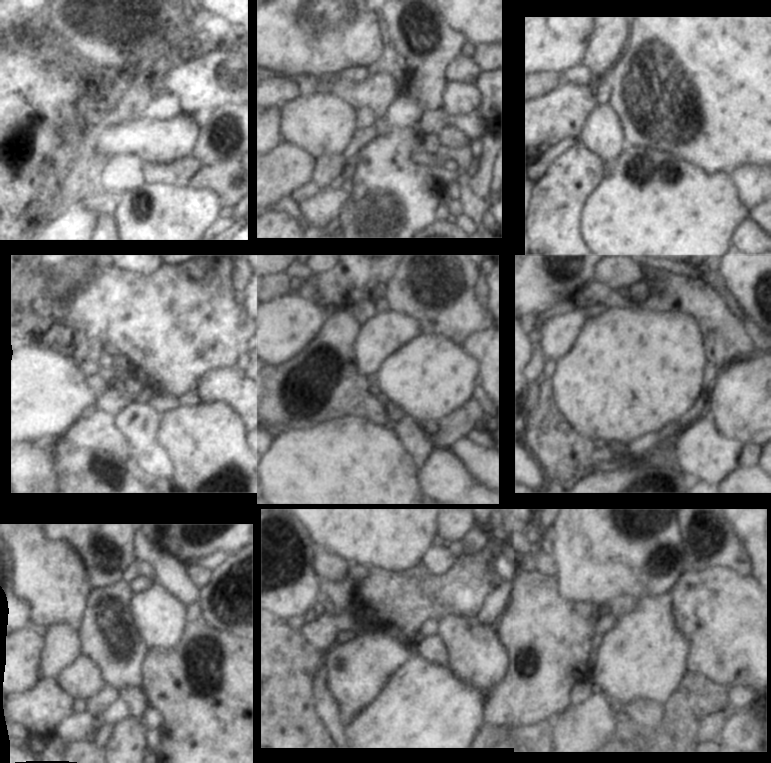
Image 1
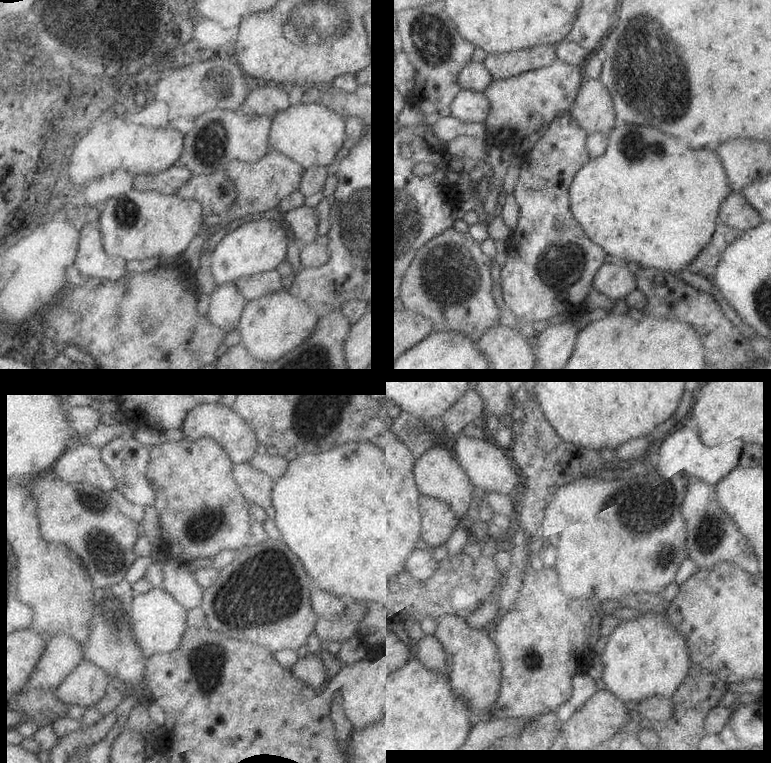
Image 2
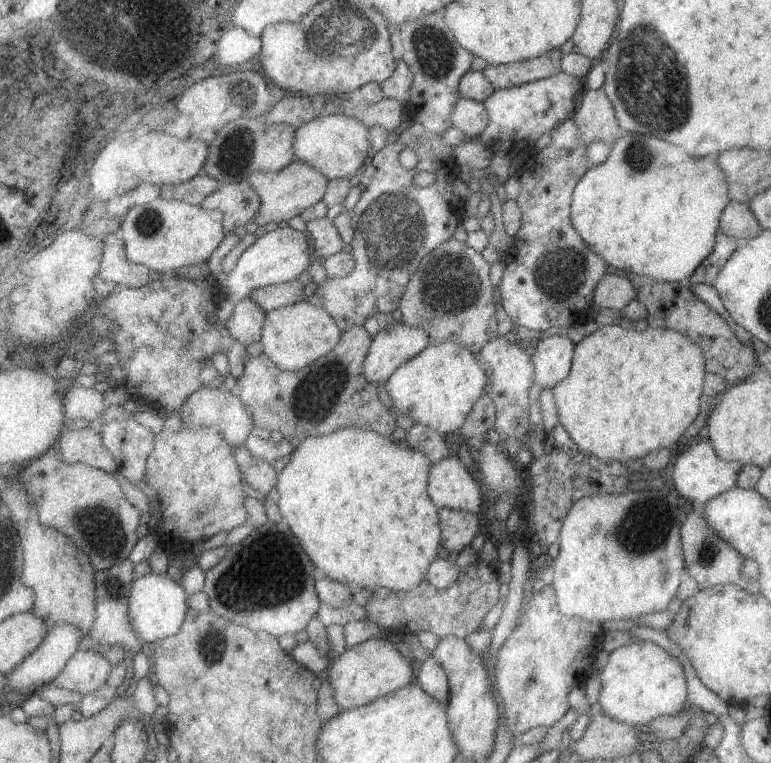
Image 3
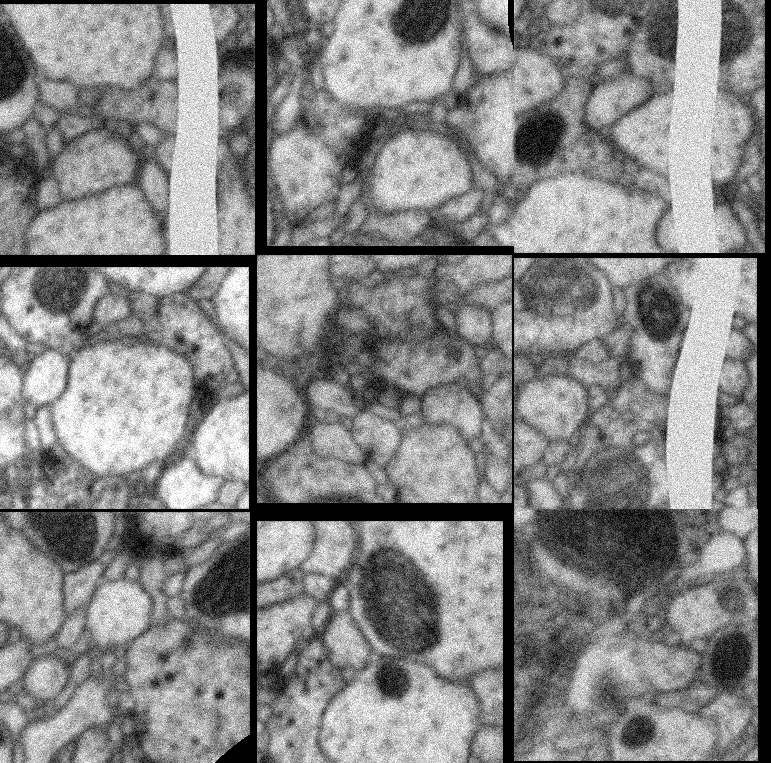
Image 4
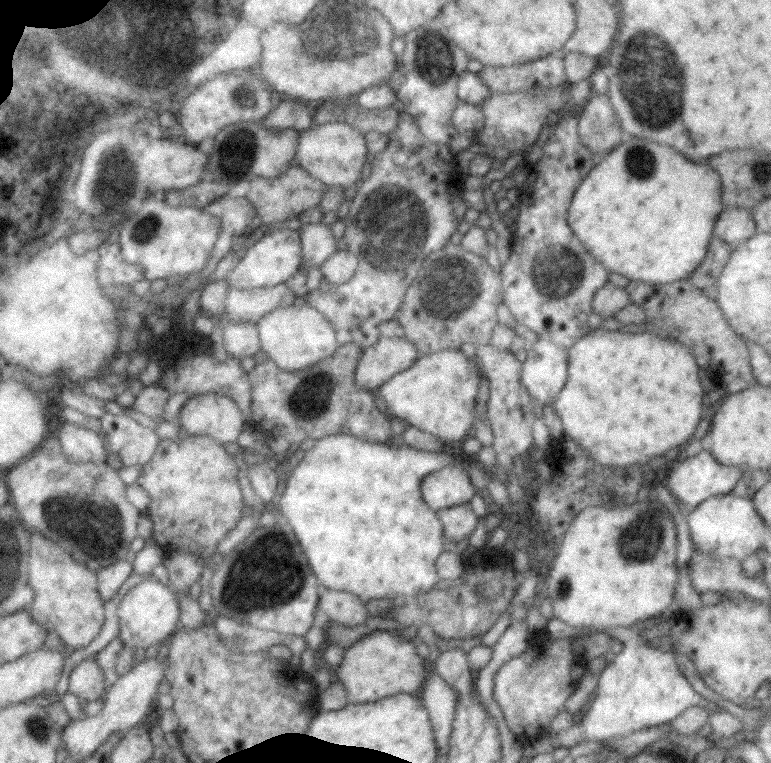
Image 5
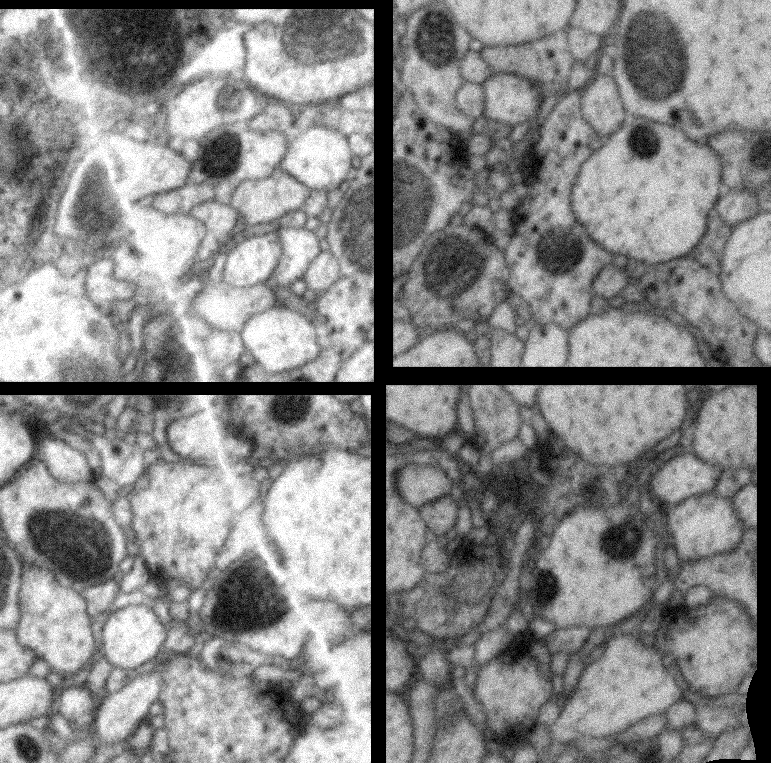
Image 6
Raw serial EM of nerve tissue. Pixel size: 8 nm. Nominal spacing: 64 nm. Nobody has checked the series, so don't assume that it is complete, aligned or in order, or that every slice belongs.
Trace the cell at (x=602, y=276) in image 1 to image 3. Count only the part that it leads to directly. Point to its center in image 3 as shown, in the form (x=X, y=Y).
(x=615, y=291)

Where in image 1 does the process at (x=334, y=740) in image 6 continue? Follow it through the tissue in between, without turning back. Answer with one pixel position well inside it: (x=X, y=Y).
(x=420, y=727)

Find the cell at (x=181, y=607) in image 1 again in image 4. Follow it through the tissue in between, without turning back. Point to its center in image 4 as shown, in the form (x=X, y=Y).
(x=120, y=613)

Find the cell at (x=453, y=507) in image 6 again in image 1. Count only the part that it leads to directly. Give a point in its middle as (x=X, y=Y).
(x=457, y=518)

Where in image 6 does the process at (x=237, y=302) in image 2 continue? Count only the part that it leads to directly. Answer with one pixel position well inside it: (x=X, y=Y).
(x=226, y=349)

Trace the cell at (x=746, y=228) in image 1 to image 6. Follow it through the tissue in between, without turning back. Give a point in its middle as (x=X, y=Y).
(x=736, y=206)

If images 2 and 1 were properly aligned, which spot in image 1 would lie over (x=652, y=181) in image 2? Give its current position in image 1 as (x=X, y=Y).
(x=663, y=207)

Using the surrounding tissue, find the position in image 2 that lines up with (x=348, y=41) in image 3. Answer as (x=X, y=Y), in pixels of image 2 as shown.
(x=324, y=32)

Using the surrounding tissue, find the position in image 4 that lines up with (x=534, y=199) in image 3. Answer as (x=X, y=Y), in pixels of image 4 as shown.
(x=284, y=720)

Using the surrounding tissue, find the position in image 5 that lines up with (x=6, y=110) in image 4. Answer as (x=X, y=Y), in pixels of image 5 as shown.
(x=286, y=616)

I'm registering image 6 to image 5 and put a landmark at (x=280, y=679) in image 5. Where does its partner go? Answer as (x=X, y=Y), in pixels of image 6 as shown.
(x=268, y=700)

